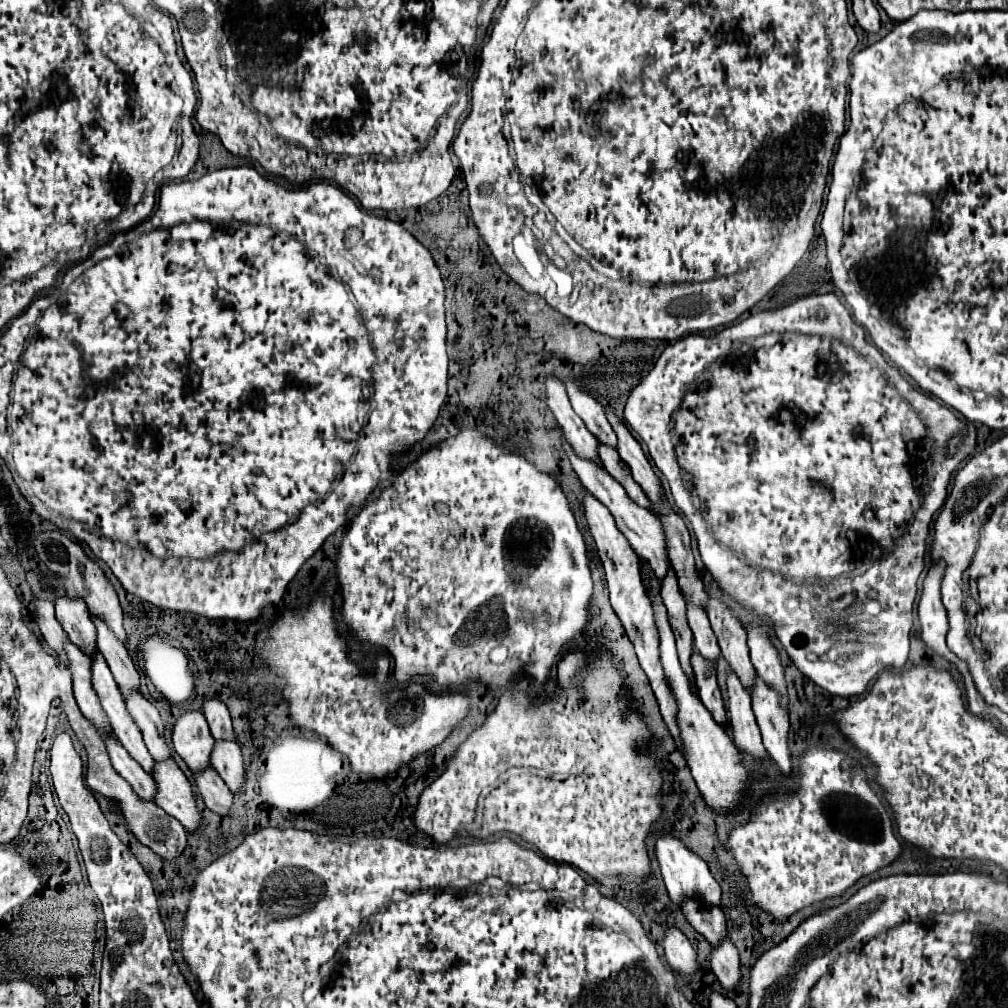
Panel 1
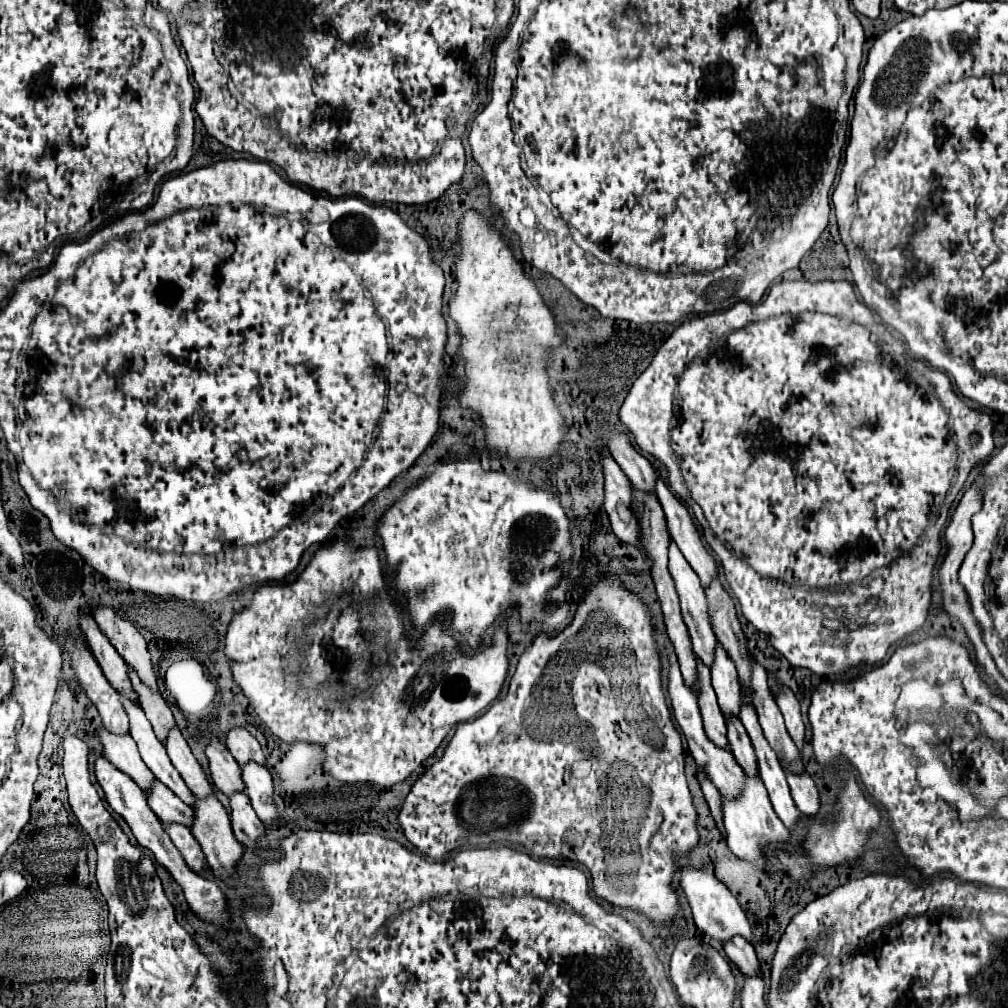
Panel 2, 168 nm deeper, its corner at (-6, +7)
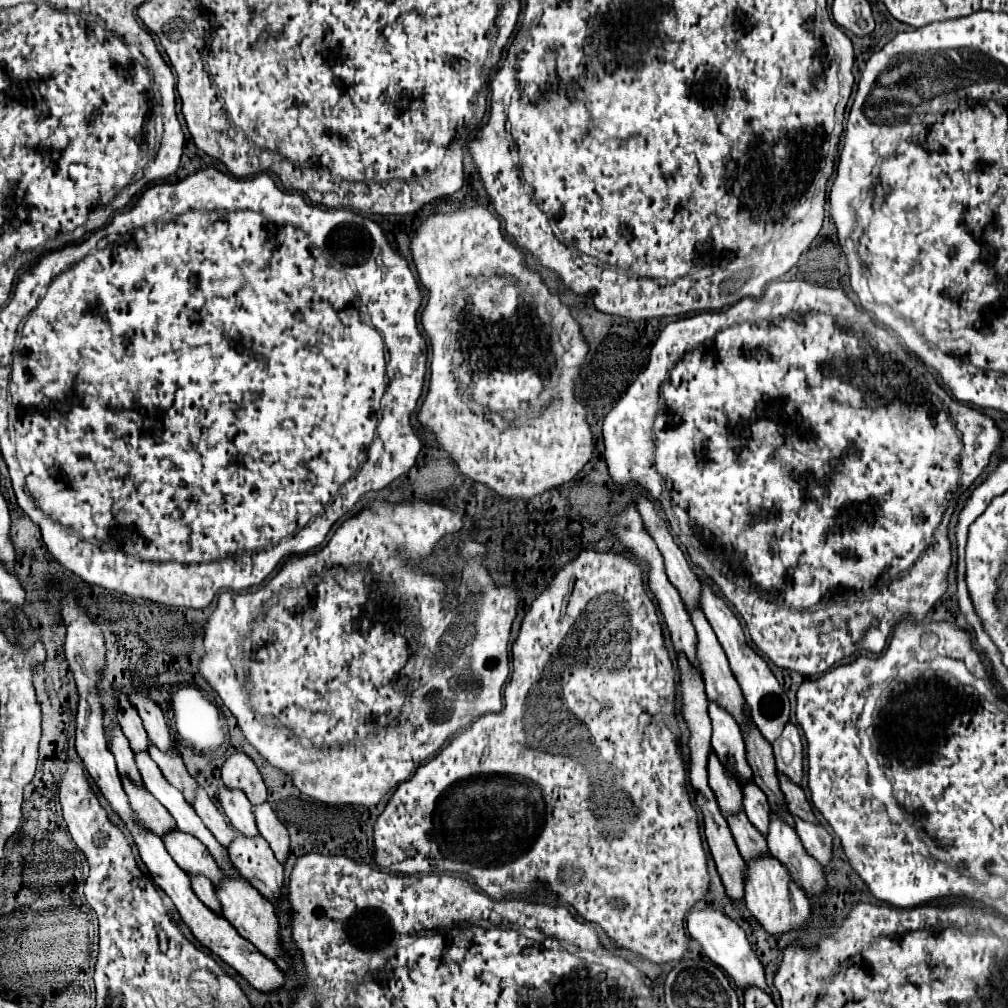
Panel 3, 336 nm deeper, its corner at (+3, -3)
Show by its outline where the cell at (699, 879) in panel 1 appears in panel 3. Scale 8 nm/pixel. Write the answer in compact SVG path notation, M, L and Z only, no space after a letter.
M706 905L706 907L692 907L690 913L688 913L688 933L694 941L700 943L702 951L718 965L722 967L738 987L750 987L750 985L756 985L756 987L762 987L764 991L766 989L766 979L764 979L764 969L760 965L760 961L756 959L748 939L746 939L746 933L742 931L742 927L730 919L722 909L716 909L714 905Z

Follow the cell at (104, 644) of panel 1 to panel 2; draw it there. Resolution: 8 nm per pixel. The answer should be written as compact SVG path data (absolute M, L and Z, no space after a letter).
M133 669L129 671L129 677L133 683L133 689L139 693L141 709L145 711L147 719L151 721L157 739L161 743L165 743L165 735L169 735L169 731L175 727L175 717L173 717L169 705L165 703L165 699L161 695L153 695L151 689L141 683L141 679L137 677L137 673Z

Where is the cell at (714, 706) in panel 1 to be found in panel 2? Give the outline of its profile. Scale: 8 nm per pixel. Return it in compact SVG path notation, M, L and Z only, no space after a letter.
M727 719L727 739L733 757L741 765L743 771L757 771L757 759L753 755L753 745L749 743L749 735L739 719Z

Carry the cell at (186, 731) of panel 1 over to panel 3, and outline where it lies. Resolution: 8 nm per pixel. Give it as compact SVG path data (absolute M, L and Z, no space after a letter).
M222 787L218 793L218 801L228 815L232 827L244 835L256 835L256 823L252 817L252 803L240 789L228 789Z

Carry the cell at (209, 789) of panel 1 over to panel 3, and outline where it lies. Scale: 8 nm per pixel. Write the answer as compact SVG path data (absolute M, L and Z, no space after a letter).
M236 831L228 845L228 853L240 875L248 877L266 899L278 899L282 895L284 867L278 863L262 835L244 837L244 833Z

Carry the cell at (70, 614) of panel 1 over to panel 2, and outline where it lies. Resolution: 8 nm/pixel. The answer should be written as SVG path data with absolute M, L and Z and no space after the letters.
M83 615L79 619L81 629L87 637L87 645L93 651L99 667L103 669L103 675L107 677L107 681L121 693L125 691L125 695L129 695L129 699L133 699L137 703L137 693L133 691L133 685L129 683L129 667L127 663L117 655L115 647L111 647L109 639L101 633L101 629L97 627L95 619L89 615Z

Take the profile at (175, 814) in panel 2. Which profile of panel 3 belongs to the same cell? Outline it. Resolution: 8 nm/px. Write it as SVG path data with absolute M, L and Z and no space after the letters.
M170 829L162 837L162 841L166 845L166 851L184 871L208 875L208 879L214 885L216 885L216 881L220 881L220 869L202 841L198 841L196 837L192 837L190 833L184 833L180 829Z

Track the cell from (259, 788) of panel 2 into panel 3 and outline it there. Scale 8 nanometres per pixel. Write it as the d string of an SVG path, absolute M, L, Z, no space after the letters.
M268 801L260 803L260 805L252 805L252 813L256 817L256 827L260 831L260 835L268 841L270 849L274 851L276 859L280 863L286 863L288 855L290 855L290 847L288 847L288 831L286 827L278 821L276 813L270 809Z

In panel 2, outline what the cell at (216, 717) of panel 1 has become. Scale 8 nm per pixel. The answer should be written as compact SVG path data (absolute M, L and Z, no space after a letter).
M241 727L231 729L227 733L225 743L227 743L227 749L231 751L231 755L235 757L235 761L239 765L241 763L249 763L249 761L255 761L259 765L265 765L267 763L263 751L261 751L259 741L247 729L241 729Z

